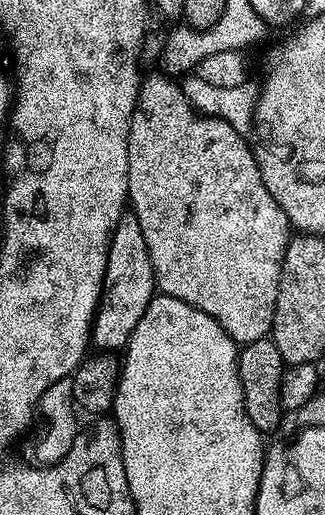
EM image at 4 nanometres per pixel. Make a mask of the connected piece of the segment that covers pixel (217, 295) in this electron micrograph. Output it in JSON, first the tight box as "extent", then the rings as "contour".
{"extent":[128,74,290,345],"contour":[[[167,74],[143,76],[138,93],[136,108],[132,114],[132,124],[128,130],[128,203],[131,214],[138,217],[138,225],[142,225],[142,237],[146,237],[146,249],[150,249],[150,261],[154,265],[156,290],[161,295],[178,297],[178,301],[186,301],[186,305],[194,305],[194,309],[202,309],[237,345],[253,343],[271,336],[274,321],[274,305],[278,301],[278,281],[282,273],[282,261],[288,248],[290,224],[286,213],[274,201],[270,189],[266,189],[266,181],[262,181],[260,166],[253,148],[244,140],[245,136],[232,128],[225,119],[216,119],[212,115],[201,115],[193,109],[184,95],[183,86],[175,78]]]}

